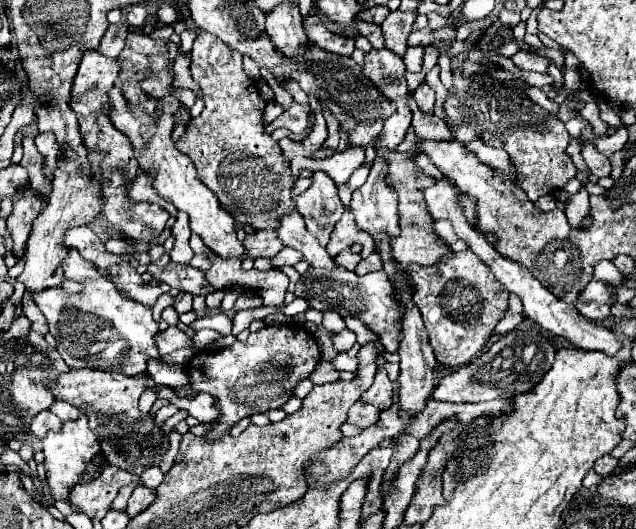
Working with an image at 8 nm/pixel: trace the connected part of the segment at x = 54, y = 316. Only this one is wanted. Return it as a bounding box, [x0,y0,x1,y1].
[32,249,160,375]

